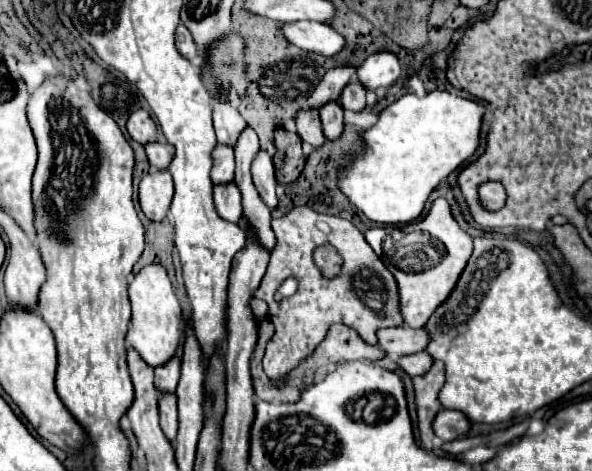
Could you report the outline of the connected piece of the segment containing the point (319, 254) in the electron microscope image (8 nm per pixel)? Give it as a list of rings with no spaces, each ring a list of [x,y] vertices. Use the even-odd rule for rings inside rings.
[[[325,244],[325,246],[319,246],[319,248],[315,250],[315,264],[317,264],[317,268],[323,272],[325,278],[339,276],[341,266],[343,266],[341,260],[343,260],[341,254],[339,254],[333,246],[327,246],[327,244]]]

